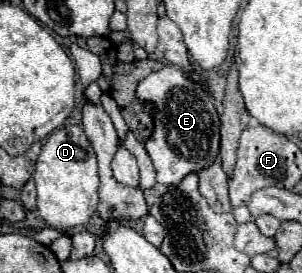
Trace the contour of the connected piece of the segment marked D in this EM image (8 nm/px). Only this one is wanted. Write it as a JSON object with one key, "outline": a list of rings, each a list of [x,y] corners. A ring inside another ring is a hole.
{"outline":[[[64,125],[42,141],[32,179],[38,193],[38,213],[48,225],[70,229],[90,221],[98,207],[98,165],[96,153],[80,125]]]}

